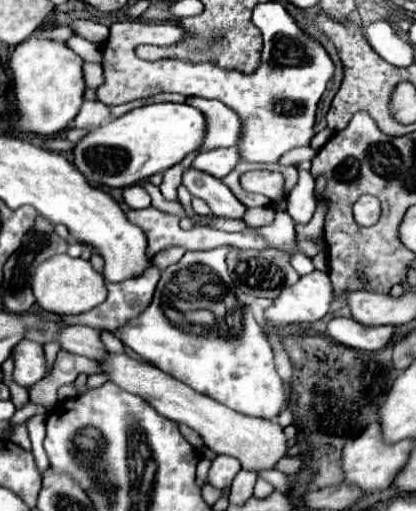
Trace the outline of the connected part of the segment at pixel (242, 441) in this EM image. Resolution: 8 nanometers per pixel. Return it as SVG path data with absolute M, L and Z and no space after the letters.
M109 353L101 359L101 365L105 367L105 373L113 383L117 383L121 389L141 395L145 401L149 401L161 415L167 419L173 419L177 423L189 425L195 433L201 435L205 447L209 447L215 453L231 455L241 461L241 467L245 471L267 471L277 465L279 459L283 459L289 451L287 447L287 437L283 433L283 427L277 421L269 419L259 419L259 417L249 417L241 415L237 411L231 411L225 405L219 405L217 401L205 397L203 393L193 391L189 385L177 381L175 377L169 377L161 369L153 365L139 363L131 359L129 355L115 355Z

